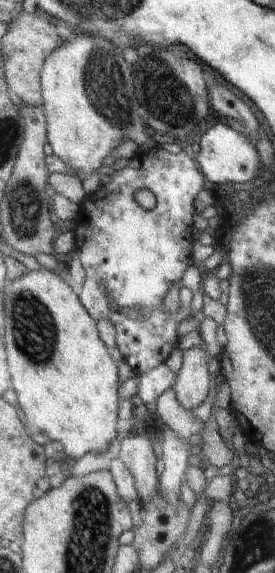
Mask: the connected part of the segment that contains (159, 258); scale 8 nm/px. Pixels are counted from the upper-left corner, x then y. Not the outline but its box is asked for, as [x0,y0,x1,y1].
[73,147,207,376]

